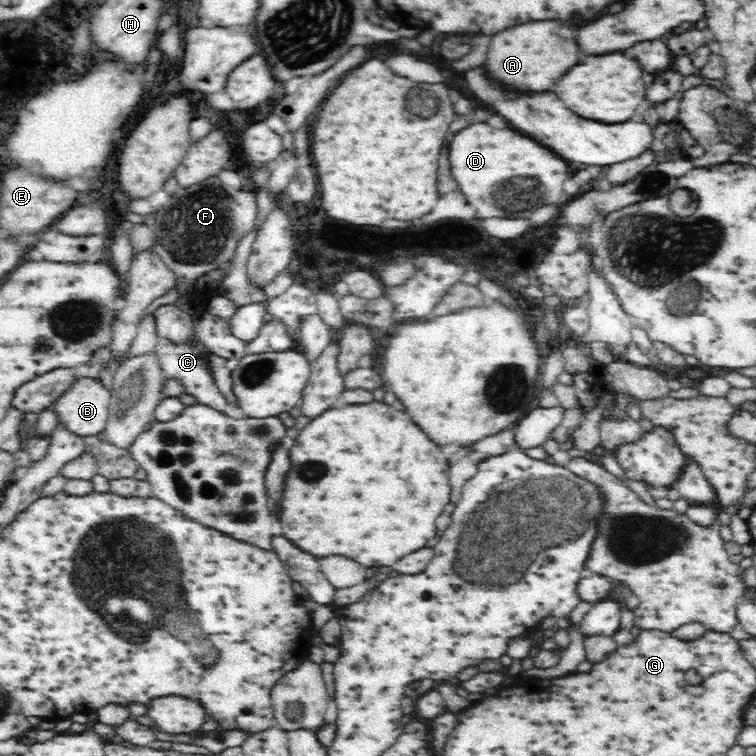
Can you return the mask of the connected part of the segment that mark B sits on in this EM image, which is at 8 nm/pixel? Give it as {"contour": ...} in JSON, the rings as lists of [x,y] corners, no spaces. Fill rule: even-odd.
{"contour":[[[74,378],[75,384],[52,402],[50,409],[58,415],[60,424],[81,436],[96,436],[104,432],[109,420],[111,390],[99,379]]]}

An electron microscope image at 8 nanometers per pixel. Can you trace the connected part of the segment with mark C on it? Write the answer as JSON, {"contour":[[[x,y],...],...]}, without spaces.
{"contour":[[[194,334],[190,338],[190,342],[188,340],[173,342],[169,338],[162,338],[156,344],[154,350],[160,367],[164,371],[164,376],[169,379],[169,383],[180,384],[183,387],[184,394],[194,397],[194,400],[200,404],[214,407],[230,418],[242,419],[246,417],[242,409],[236,404],[230,404],[218,389],[214,371],[210,370],[212,368],[210,367],[210,356],[213,354],[201,340],[194,340]]]}

